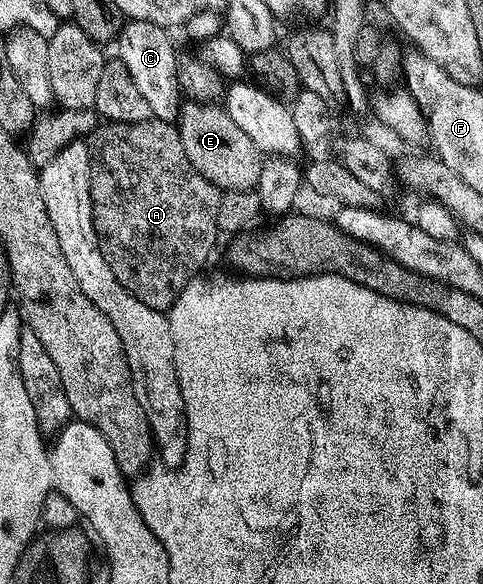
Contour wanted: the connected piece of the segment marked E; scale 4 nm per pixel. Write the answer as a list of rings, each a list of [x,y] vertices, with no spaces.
[[[208,100],[185,101],[180,108],[178,129],[186,160],[190,160],[192,167],[210,180],[210,184],[219,186],[221,191],[251,190],[258,184],[264,163],[262,152],[254,140],[250,140],[234,120],[230,120],[223,105]]]

